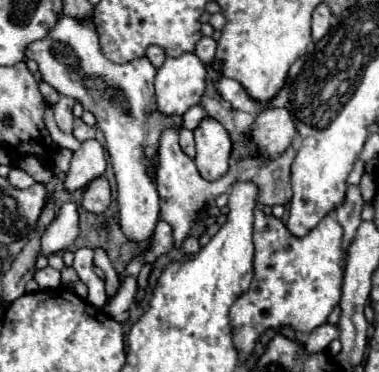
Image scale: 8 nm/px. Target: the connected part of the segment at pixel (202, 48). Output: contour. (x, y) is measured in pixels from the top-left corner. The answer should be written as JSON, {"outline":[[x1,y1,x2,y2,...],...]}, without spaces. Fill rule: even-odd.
{"outline":[[201,38,197,42,197,48,195,48,195,56,203,62,203,64,211,64,213,56,215,56,215,48,217,48,217,42,213,38]]}

